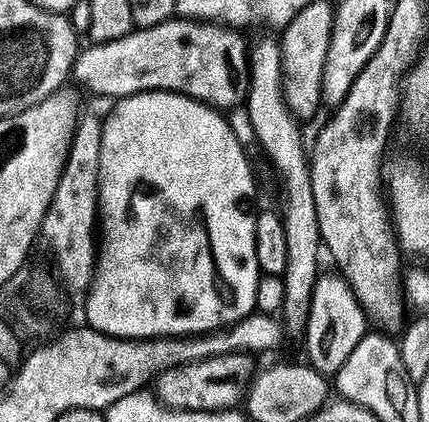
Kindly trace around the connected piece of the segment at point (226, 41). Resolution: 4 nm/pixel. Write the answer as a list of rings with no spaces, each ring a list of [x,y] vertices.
[[[171,21],[152,29],[135,29],[120,41],[87,46],[87,51],[85,48],[75,60],[72,75],[92,94],[103,95],[109,101],[142,95],[146,91],[173,91],[215,109],[241,108],[248,91],[248,56],[246,43],[238,35],[241,34],[237,30],[205,21]]]

